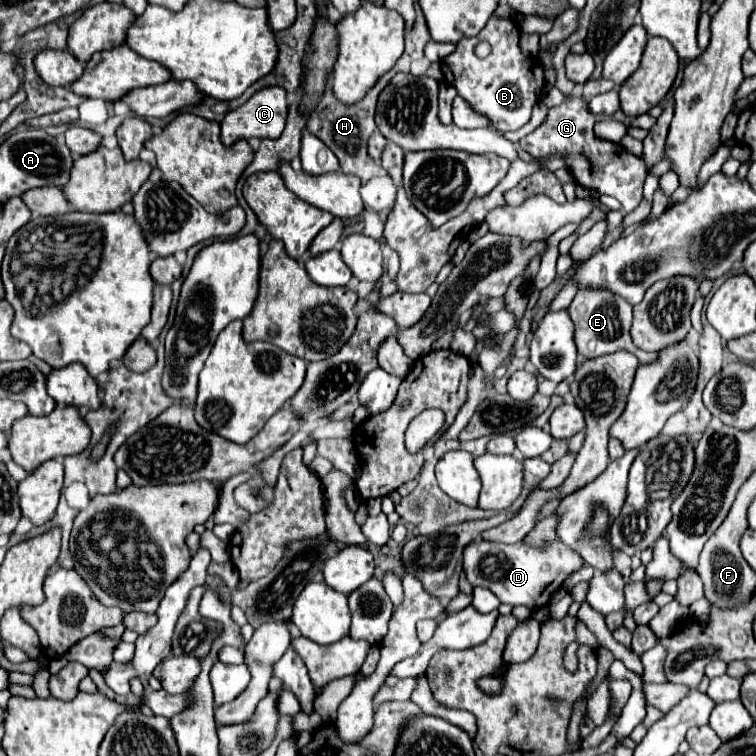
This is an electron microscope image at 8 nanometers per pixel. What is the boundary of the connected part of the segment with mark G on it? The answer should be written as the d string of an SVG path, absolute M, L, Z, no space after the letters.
M567 96L559 106L551 108L545 122L531 134L519 140L519 146L537 158L553 156L567 162L567 170L575 176L577 184L617 198L625 212L635 210L643 200L643 184L647 178L647 166L641 158L627 152L621 144L613 144L595 136L593 132L595 116L587 108L585 98Z

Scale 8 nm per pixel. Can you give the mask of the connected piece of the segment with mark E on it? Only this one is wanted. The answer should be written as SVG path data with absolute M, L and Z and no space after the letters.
M577 292L567 312L575 324L575 344L581 356L597 358L617 350L627 350L637 356L639 348L629 336L631 304L627 304L621 296L611 296L611 292Z

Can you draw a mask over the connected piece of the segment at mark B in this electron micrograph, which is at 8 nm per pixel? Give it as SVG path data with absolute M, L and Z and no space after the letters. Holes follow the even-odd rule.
M493 14L477 36L457 42L455 52L441 62L445 82L455 86L459 96L463 96L477 112L487 114L493 126L501 132L519 130L521 126L525 126L531 118L533 106L539 102L545 88L543 64L521 52L519 36L521 32L513 18L499 18ZM481 40L487 40L491 44L491 54L487 58L477 58L473 54L475 44Z

